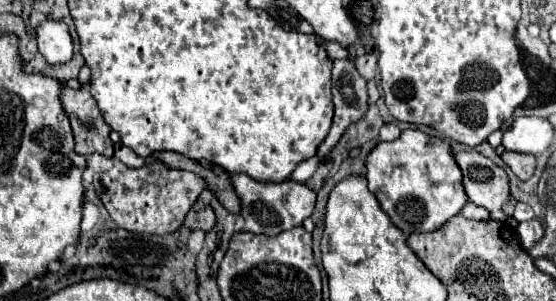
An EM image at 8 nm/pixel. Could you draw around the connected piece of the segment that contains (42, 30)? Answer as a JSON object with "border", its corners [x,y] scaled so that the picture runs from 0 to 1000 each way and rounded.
{"border":[[[77,70],[67,90],[67,150],[70,176],[85,196],[88,216],[121,209],[131,189],[131,136],[121,83],[110,70]]]}

